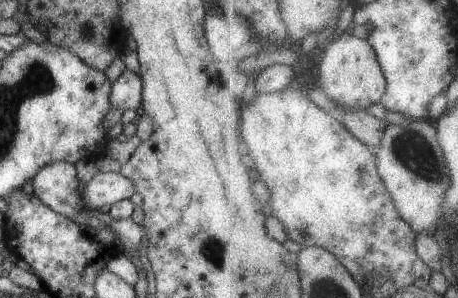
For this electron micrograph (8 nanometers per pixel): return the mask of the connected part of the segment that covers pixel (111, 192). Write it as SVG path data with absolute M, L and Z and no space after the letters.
M98 173L86 186L82 186L82 203L97 211L101 206L130 199L137 192L134 183L122 173Z

